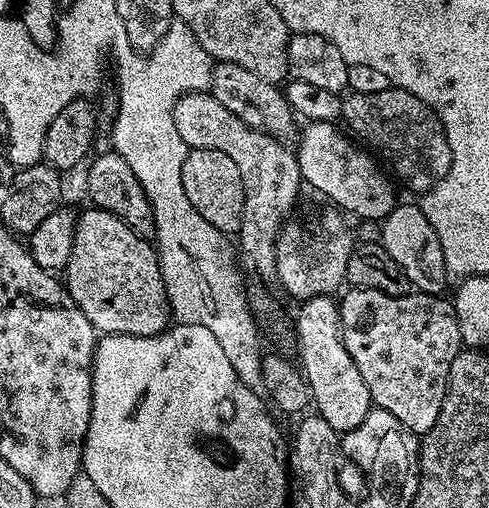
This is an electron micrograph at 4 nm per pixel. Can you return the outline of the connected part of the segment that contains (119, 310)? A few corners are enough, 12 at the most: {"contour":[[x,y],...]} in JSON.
{"contour":[[105,209],[76,219],[66,288],[101,334],[158,335],[153,242]]}

